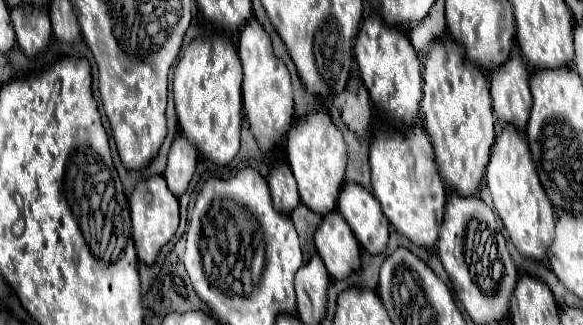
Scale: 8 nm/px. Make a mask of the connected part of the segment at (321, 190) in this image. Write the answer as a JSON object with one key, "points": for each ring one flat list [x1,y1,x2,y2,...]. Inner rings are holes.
{"points":[[323,112,309,114,303,120,297,120,289,134,287,134,287,162,293,170,293,176,299,186,301,202,311,210,325,216,327,212,333,212,337,208,337,196,343,186,345,178,345,164,347,164,347,152,345,142,341,136,341,130,335,128,331,118]]}

